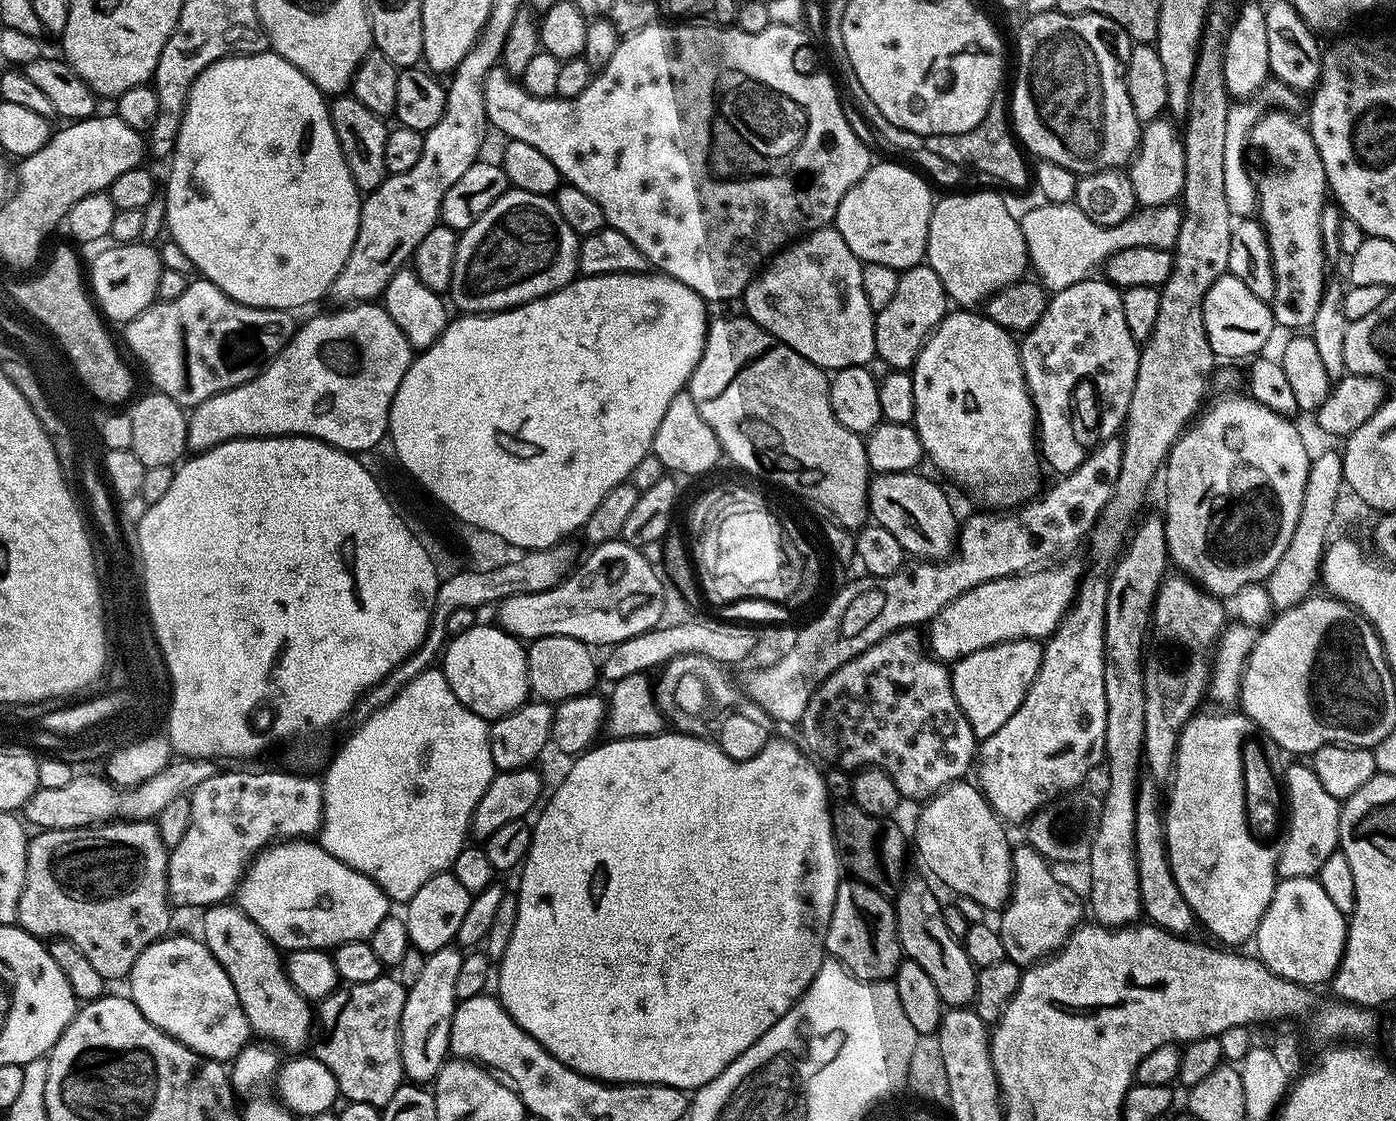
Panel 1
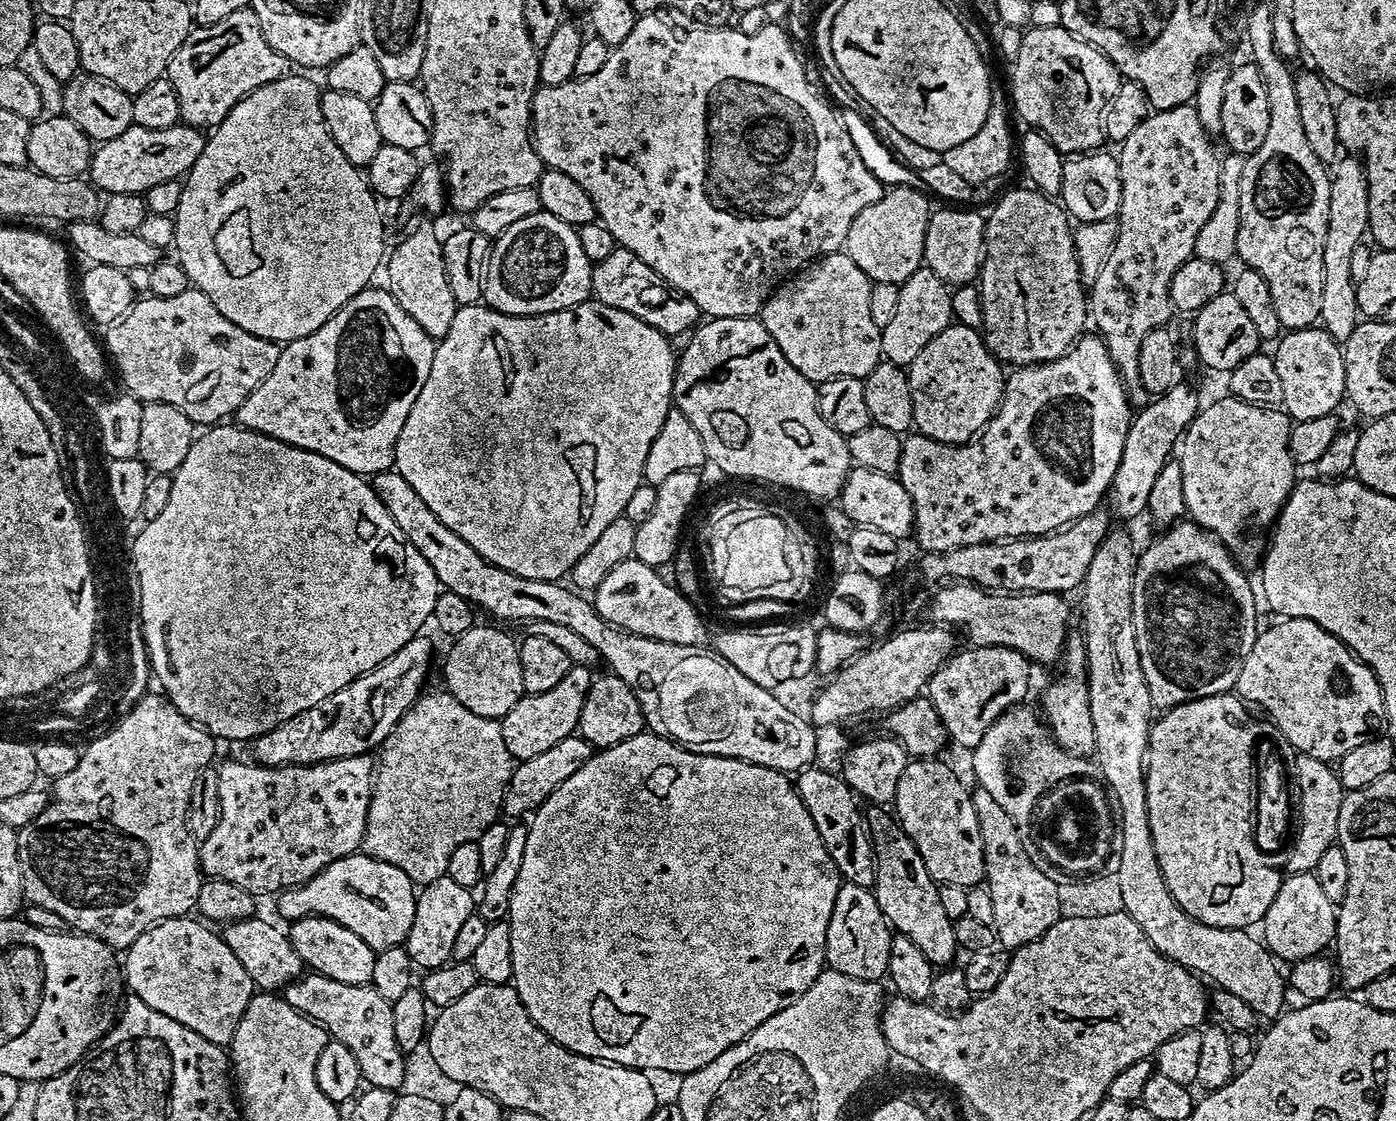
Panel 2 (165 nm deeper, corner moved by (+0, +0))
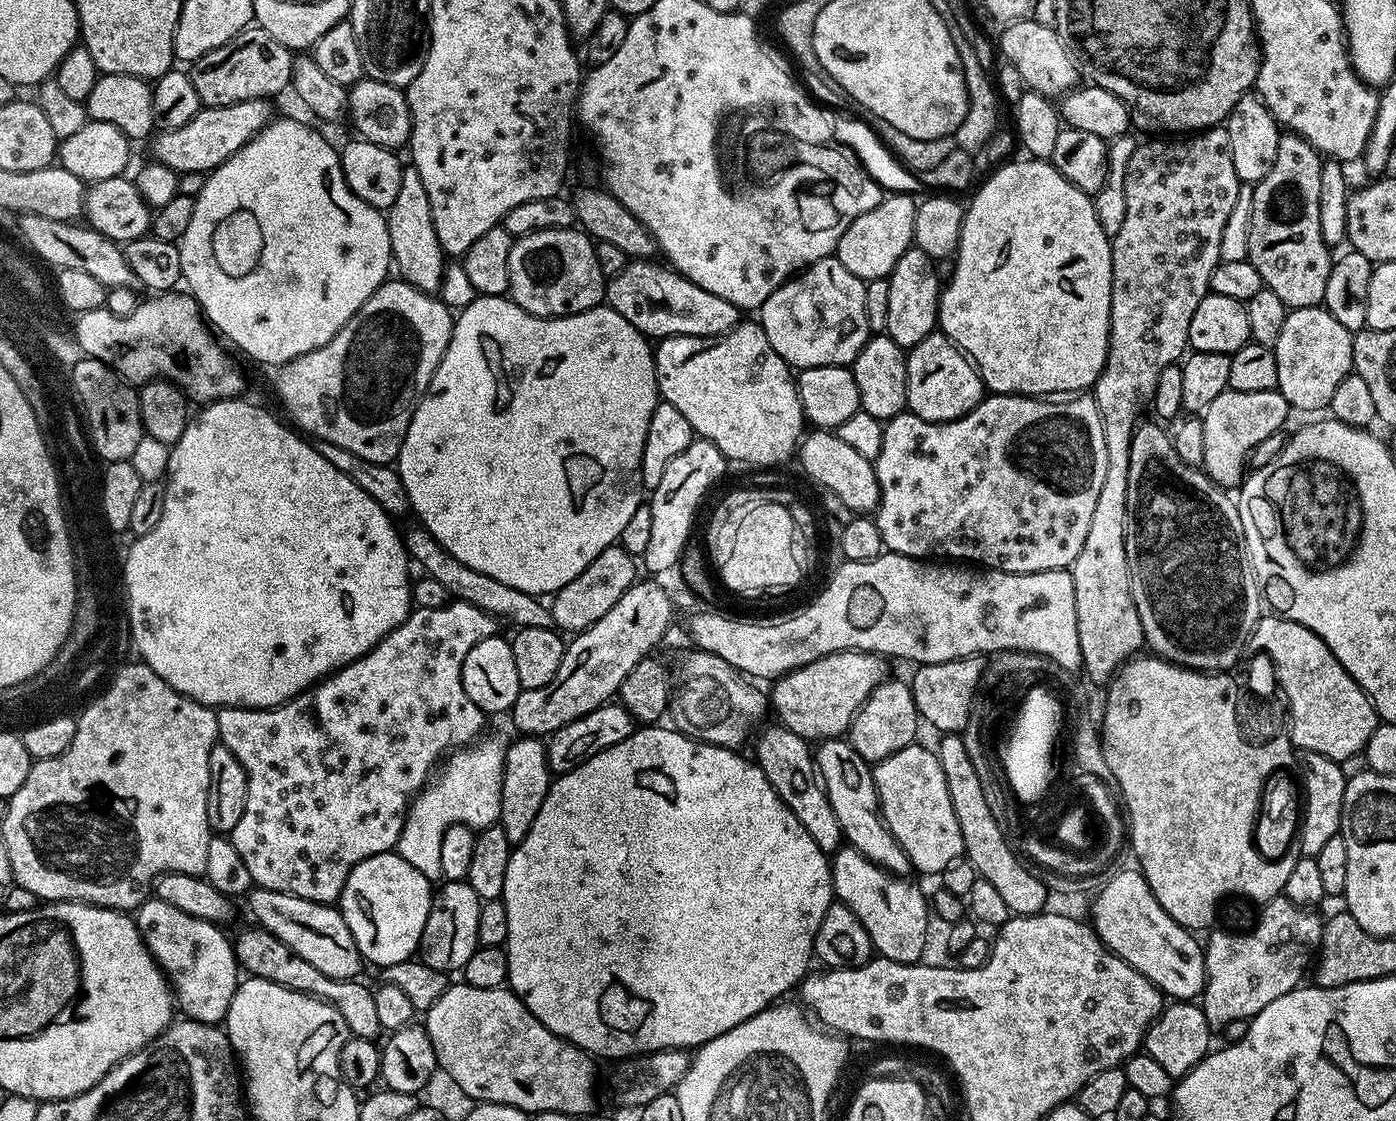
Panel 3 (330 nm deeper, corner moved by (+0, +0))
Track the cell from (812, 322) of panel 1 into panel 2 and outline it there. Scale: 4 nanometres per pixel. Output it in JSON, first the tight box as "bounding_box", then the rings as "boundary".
{"bounding_box":[759,250,882,382],"boundary":[[[841,250],[832,252],[828,256],[822,256],[818,260],[812,261],[811,264],[800,269],[791,278],[785,279],[784,283],[777,287],[776,291],[768,297],[763,308],[760,309],[759,319],[764,321],[764,326],[770,335],[774,338],[774,342],[778,342],[778,346],[782,350],[782,354],[786,354],[786,358],[790,362],[790,366],[797,368],[804,376],[805,381],[819,382],[829,380],[835,376],[859,376],[867,377],[882,361],[882,353],[880,351],[880,334],[881,328],[874,326],[874,318],[870,318],[870,290],[873,281],[868,279],[868,275],[854,262],[854,258],[848,256],[847,251]]]}

